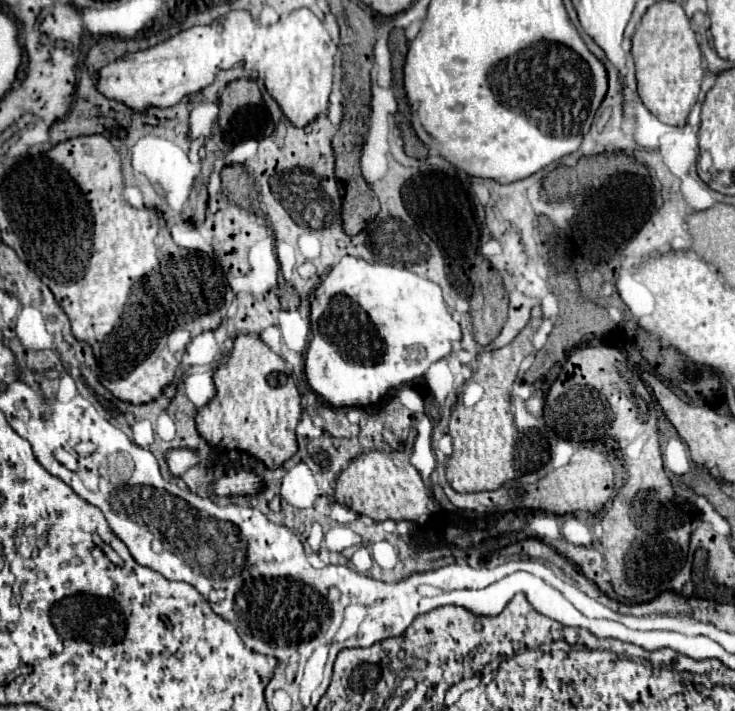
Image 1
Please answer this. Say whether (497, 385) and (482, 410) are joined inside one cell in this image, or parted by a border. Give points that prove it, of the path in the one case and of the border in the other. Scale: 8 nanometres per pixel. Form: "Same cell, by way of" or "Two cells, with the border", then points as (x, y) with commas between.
Same cell, by way of (488, 395)

